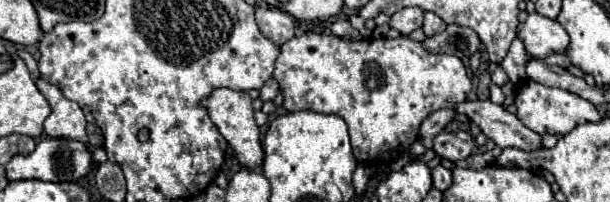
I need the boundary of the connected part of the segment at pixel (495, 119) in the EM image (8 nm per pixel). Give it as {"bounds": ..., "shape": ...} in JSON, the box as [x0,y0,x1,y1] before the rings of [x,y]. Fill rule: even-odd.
{"bounds":[455,101,541,151],"shape":[[[463,101],[455,105],[455,111],[467,115],[489,139],[497,143],[497,147],[514,147],[521,151],[535,151],[541,148],[541,135],[533,133],[521,121],[505,111],[501,105],[485,101]]]}

